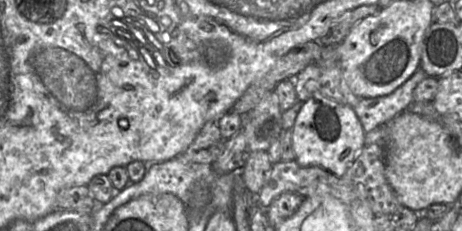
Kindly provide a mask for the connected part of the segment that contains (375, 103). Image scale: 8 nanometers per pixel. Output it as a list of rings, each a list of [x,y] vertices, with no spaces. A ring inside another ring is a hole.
[[[418,68],[403,84],[392,93],[381,96],[360,99],[353,106],[354,112],[367,133],[381,127],[398,114],[407,111],[413,102],[415,87],[426,77],[426,73]]]

